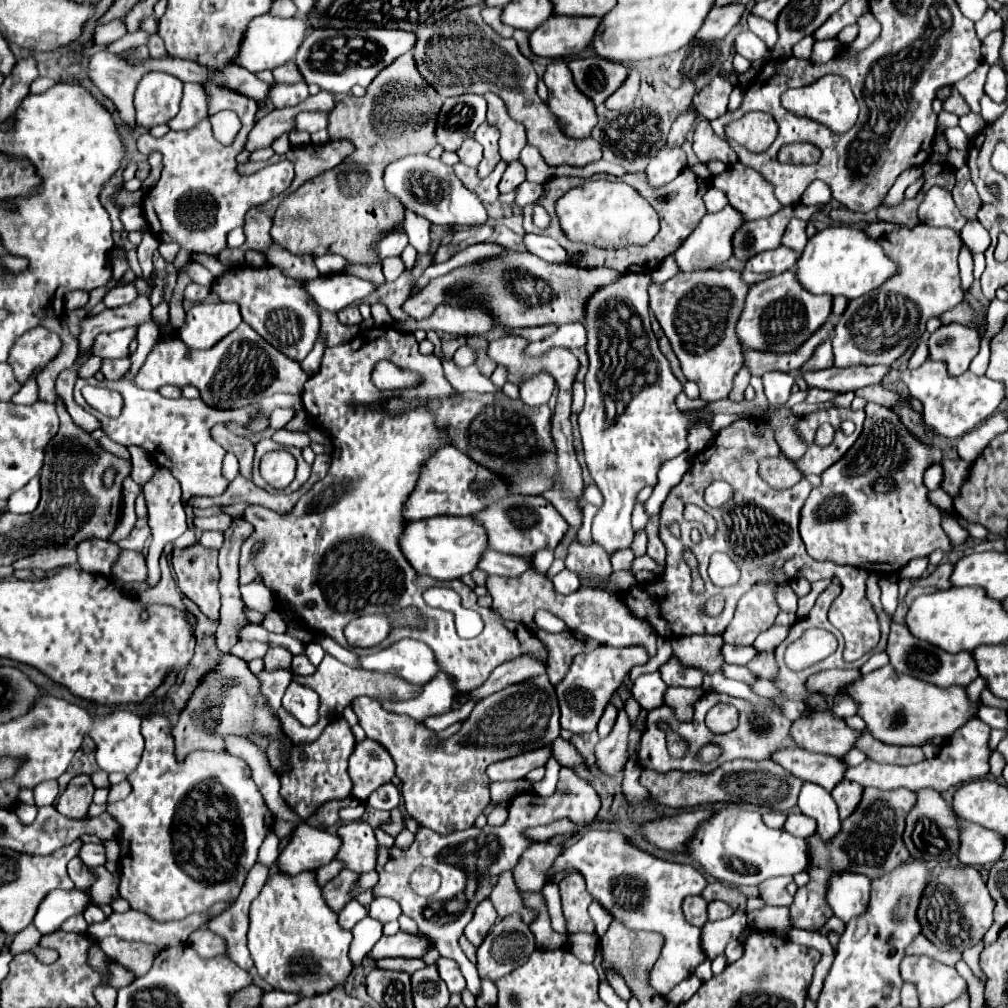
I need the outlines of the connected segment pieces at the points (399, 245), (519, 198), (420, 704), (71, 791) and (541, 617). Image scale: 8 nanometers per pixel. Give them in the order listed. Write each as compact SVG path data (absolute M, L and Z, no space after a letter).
M394 231L392 235L388 235L384 241L378 243L378 251L380 251L380 259L386 259L386 257L392 257L392 255L398 255L404 251L404 247L408 245L408 237L400 231Z
M524 181L524 183L516 189L516 205L518 205L518 207L536 205L536 201L538 201L540 197L542 197L542 185L538 185L538 183Z
M438 673L432 681L428 681L424 685L424 691L422 691L420 699L404 701L404 703L390 703L381 699L377 699L377 701L387 711L412 715L414 719L422 721L422 717L440 715L444 711L450 711L454 695L456 695L454 679L450 679L448 673Z
M76 775L68 783L66 791L58 797L56 809L69 818L85 818L88 807L92 803L94 791L96 791L96 787L92 785L88 775Z
M538 611L534 619L536 619L538 627L544 629L544 631L548 631L548 633L562 633L566 629L566 625L558 617L554 617L552 613L548 613L548 611Z

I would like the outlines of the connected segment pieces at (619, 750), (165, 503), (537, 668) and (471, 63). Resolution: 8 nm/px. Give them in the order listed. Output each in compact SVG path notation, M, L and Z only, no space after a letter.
M624 709L618 711L618 721L612 733L606 739L600 739L596 745L596 761L594 765L608 777L616 775L624 769L630 753L628 753L628 733L630 733L630 719Z
M156 467L154 475L150 477L150 481L144 485L144 497L146 497L146 505L148 505L148 525L152 529L152 543L150 543L150 553L148 553L148 583L156 585L160 581L160 567L158 567L158 559L162 553L162 547L174 539L178 539L184 531L186 531L186 515L184 515L184 507L180 501L180 487L178 481L170 475L170 471Z
M520 655L518 659L506 661L500 667L496 667L494 673L486 679L486 683L482 687L478 687L476 691L472 691L470 699L474 699L474 697L484 699L508 685L520 683L524 679L530 679L530 677L542 675L542 673L546 673L546 665L540 659L534 659L534 655Z
M480 5L466 7L462 13L446 15L438 23L420 29L418 41L414 47L414 57L420 75L446 99L464 93L484 95L488 91L500 95L506 101L508 113L512 119L524 123L528 145L536 147L544 161L550 167L570 165L570 167L586 167L588 163L596 163L602 157L600 143L592 137L574 139L564 135L562 125L546 103L536 93L536 71L532 61L528 61L514 39L500 37L480 15Z

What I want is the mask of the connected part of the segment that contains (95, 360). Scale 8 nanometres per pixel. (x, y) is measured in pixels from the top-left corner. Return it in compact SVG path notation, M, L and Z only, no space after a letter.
M92 357L84 367L80 367L80 377L94 377L100 371L102 365L102 357Z

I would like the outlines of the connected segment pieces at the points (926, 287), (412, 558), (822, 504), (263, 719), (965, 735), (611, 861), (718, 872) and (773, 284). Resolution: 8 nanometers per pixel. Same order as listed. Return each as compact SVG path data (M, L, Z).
M916 225L914 229L896 229L894 241L884 241L884 251L898 263L898 273L888 279L882 287L850 301L848 309L836 323L832 335L832 349L834 349L834 365L838 367L852 367L852 365L892 365L914 341L922 337L926 331L926 321L934 315L942 315L944 311L956 307L964 293L960 287L960 273L958 273L958 253L962 247L962 239L952 229L936 229L928 225Z
M438 515L432 519L408 523L406 531L400 537L400 547L410 565L420 575L430 575L438 581L448 581L478 569L478 559L482 559L488 543L486 543L486 529L482 527L482 523L478 523L478 519Z
M868 403L864 407L866 421L862 435L850 451L820 477L822 485L812 489L800 515L800 537L806 551L818 561L834 561L838 565L862 567L874 573L896 573L908 561L928 557L934 549L950 553L950 541L940 525L940 509L928 503L928 489L922 483L922 473L928 465L940 463L942 449L916 439L900 421L900 417L882 405Z
M222 655L222 661L218 667L214 667L202 681L202 685L194 691L192 699L188 701L186 709L180 715L180 721L174 725L174 739L176 739L176 753L178 759L184 759L194 749L212 749L220 751L222 735L226 733L238 733L248 735L254 743L258 743L264 749L264 739L256 739L250 735L250 729L266 731L266 733L278 733L280 723L274 719L264 705L264 697L260 695L260 683L254 677L254 673L248 669L246 661L234 657L234 655Z
M972 719L940 747L940 751L938 751L938 755L934 755L934 759L926 759L922 763L904 765L904 767L902 765L882 765L882 763L874 763L868 759L868 761L860 763L858 767L850 767L846 771L846 779L856 781L862 787L878 787L880 791L892 791L898 787L906 787L916 793L922 787L936 787L938 793L944 793L954 785L988 775L988 757L990 757L988 735L990 735L990 727L986 723L982 723L980 719Z
M592 829L572 841L566 847L566 855L562 853L562 859L554 861L546 873L546 883L552 883L552 877L564 869L582 871L592 897L598 899L614 919L624 921L626 927L664 935L666 943L662 955L650 973L650 985L658 993L668 995L706 959L700 949L700 929L690 925L682 915L684 897L702 893L708 883L708 879L692 865L658 859L632 845L628 837L618 831Z
M748 803L732 809L720 809L712 821L700 825L696 837L688 843L686 853L700 863L702 871L722 883L760 885L762 881L778 875L796 875L810 869L810 851L806 839L794 837L784 829L770 829L762 823L760 813Z
M796 271L770 277L750 287L746 307L738 321L738 337L748 349L760 351L794 351L800 347L816 329L820 329L832 311L830 295L810 295L796 279Z

